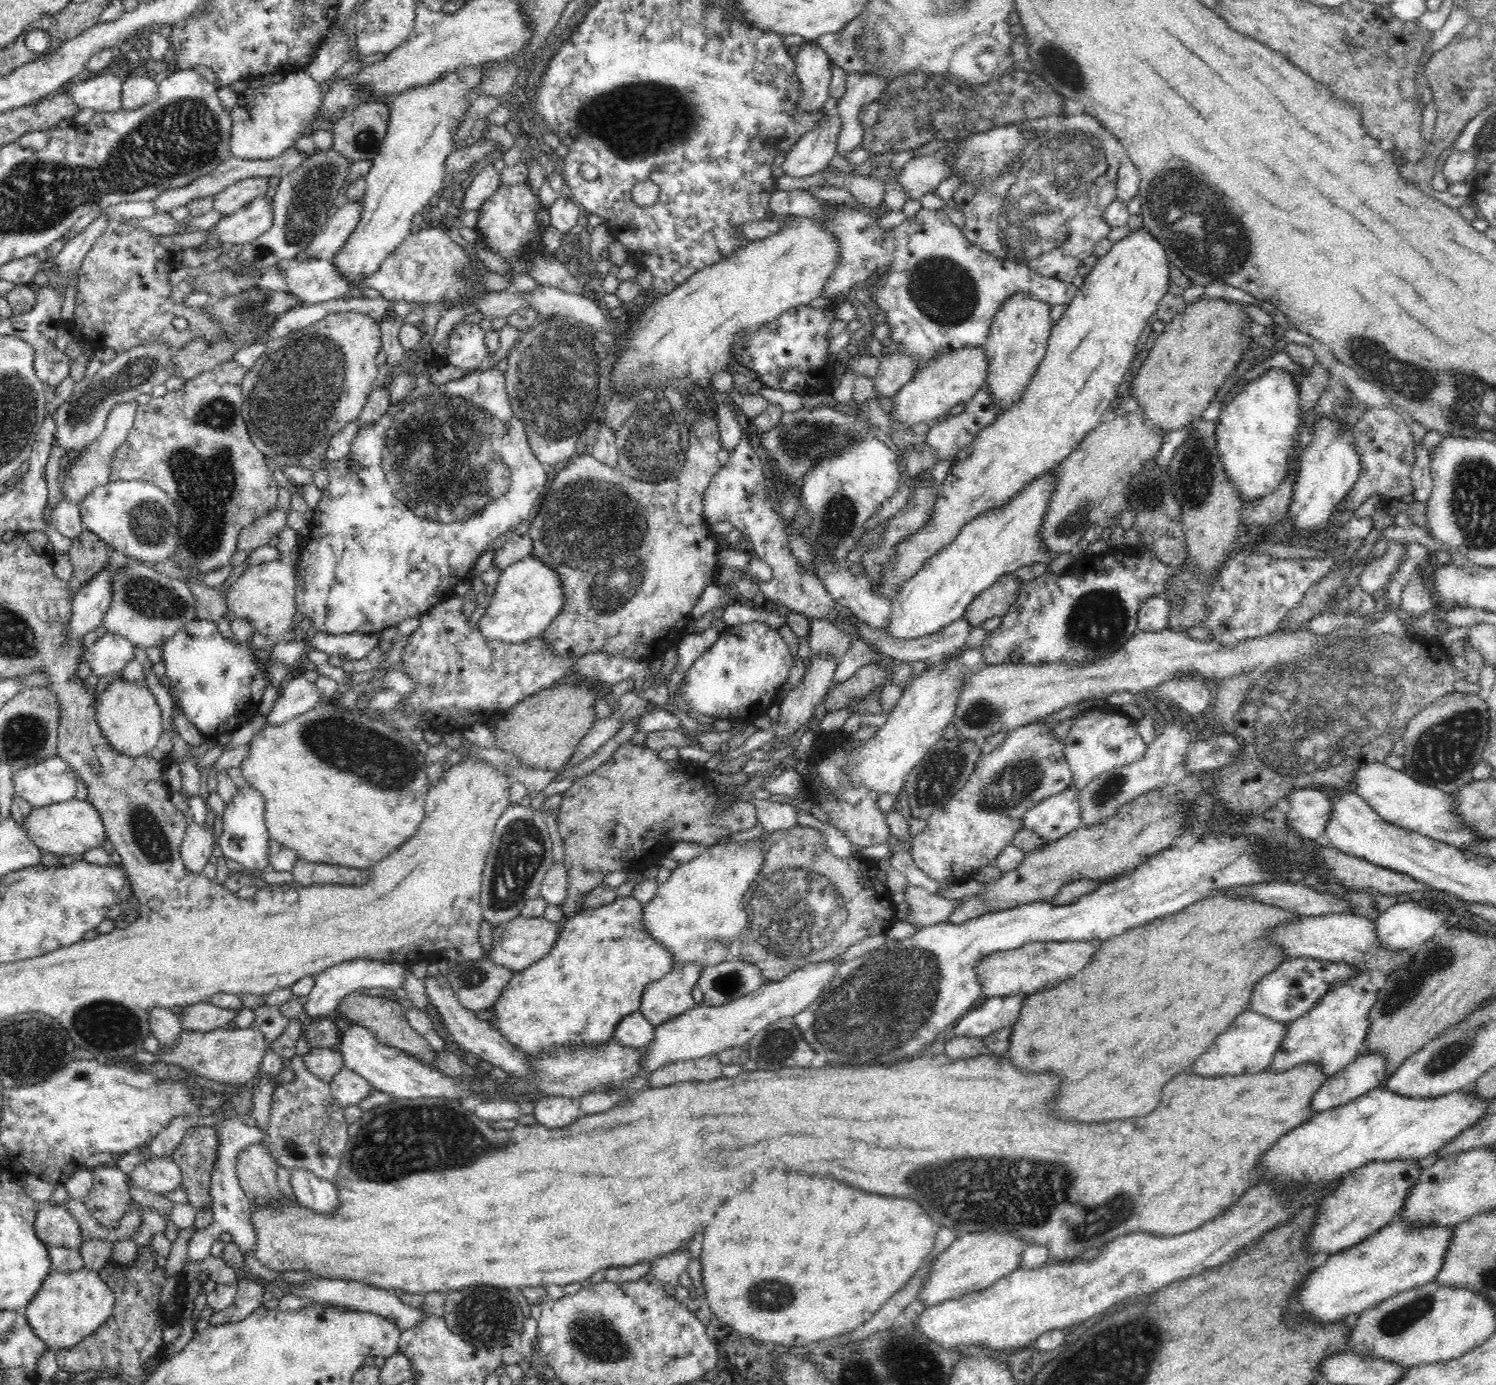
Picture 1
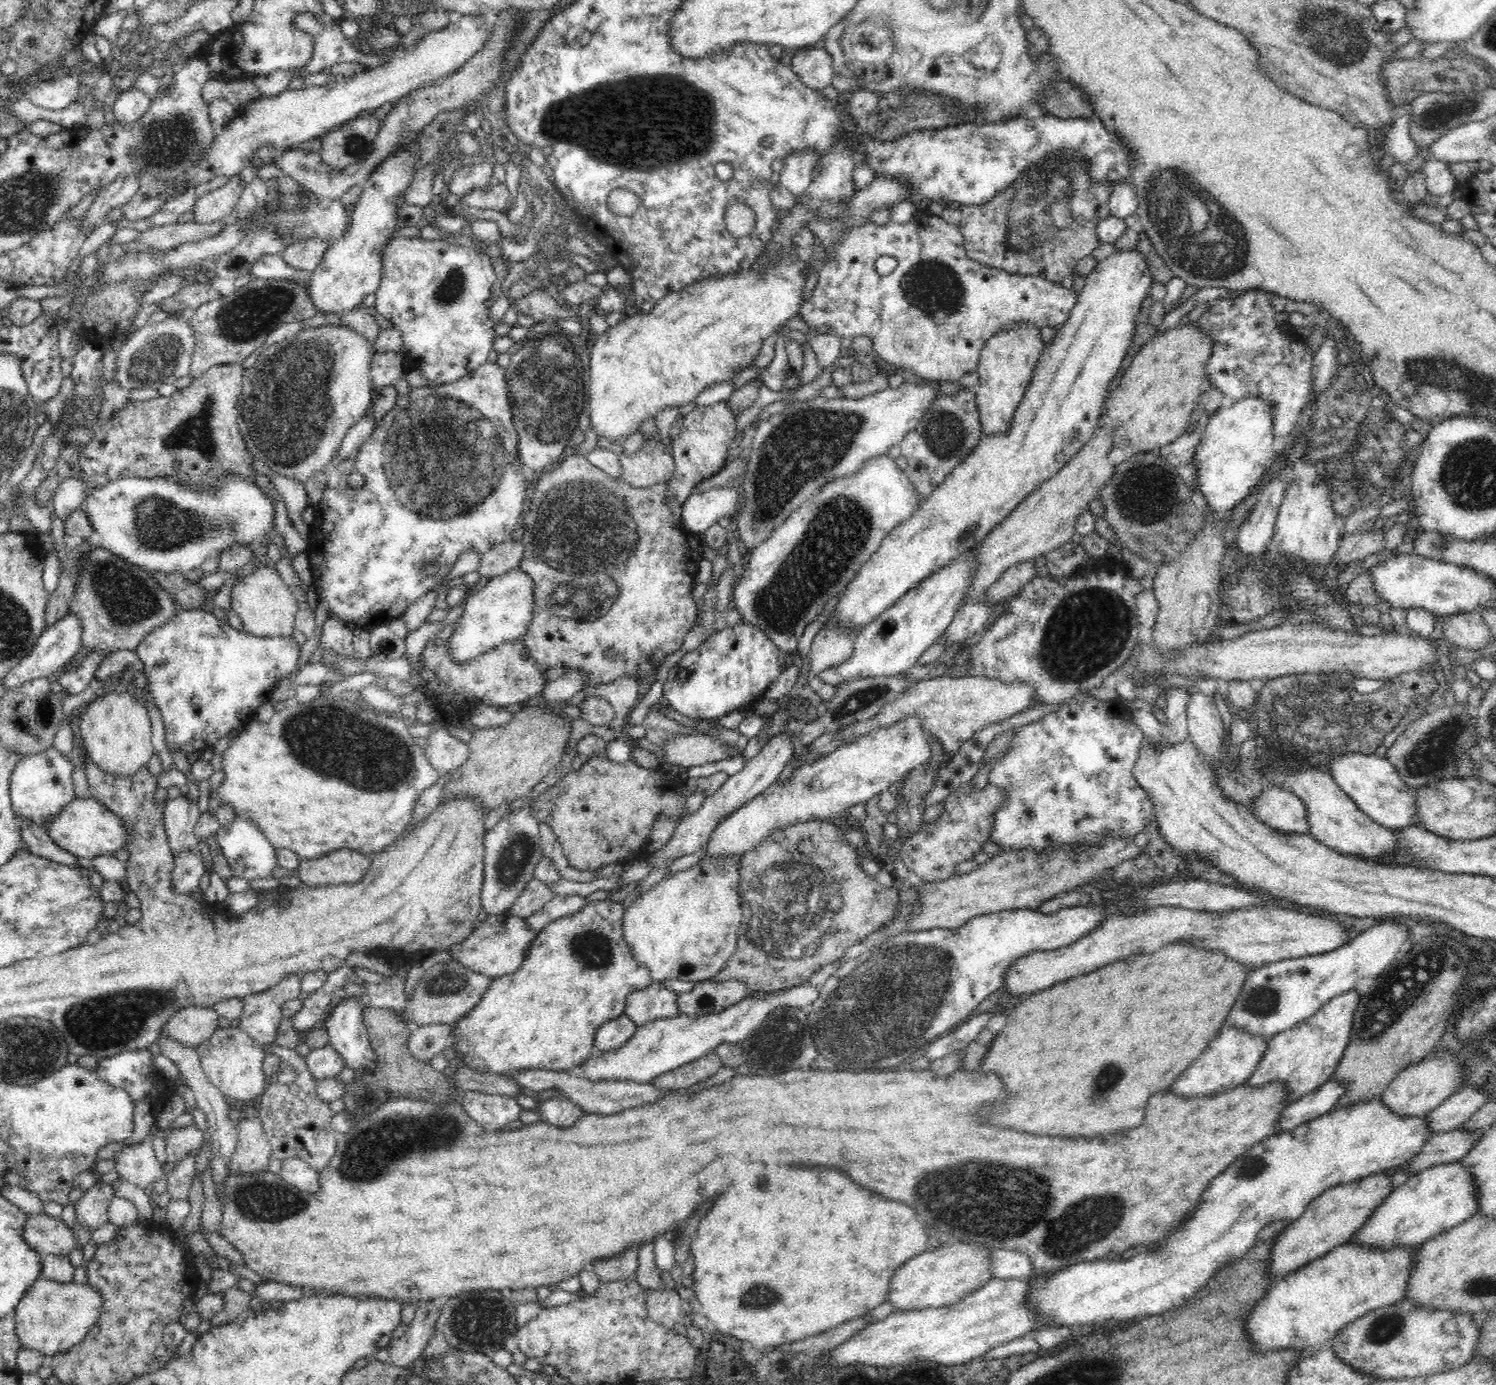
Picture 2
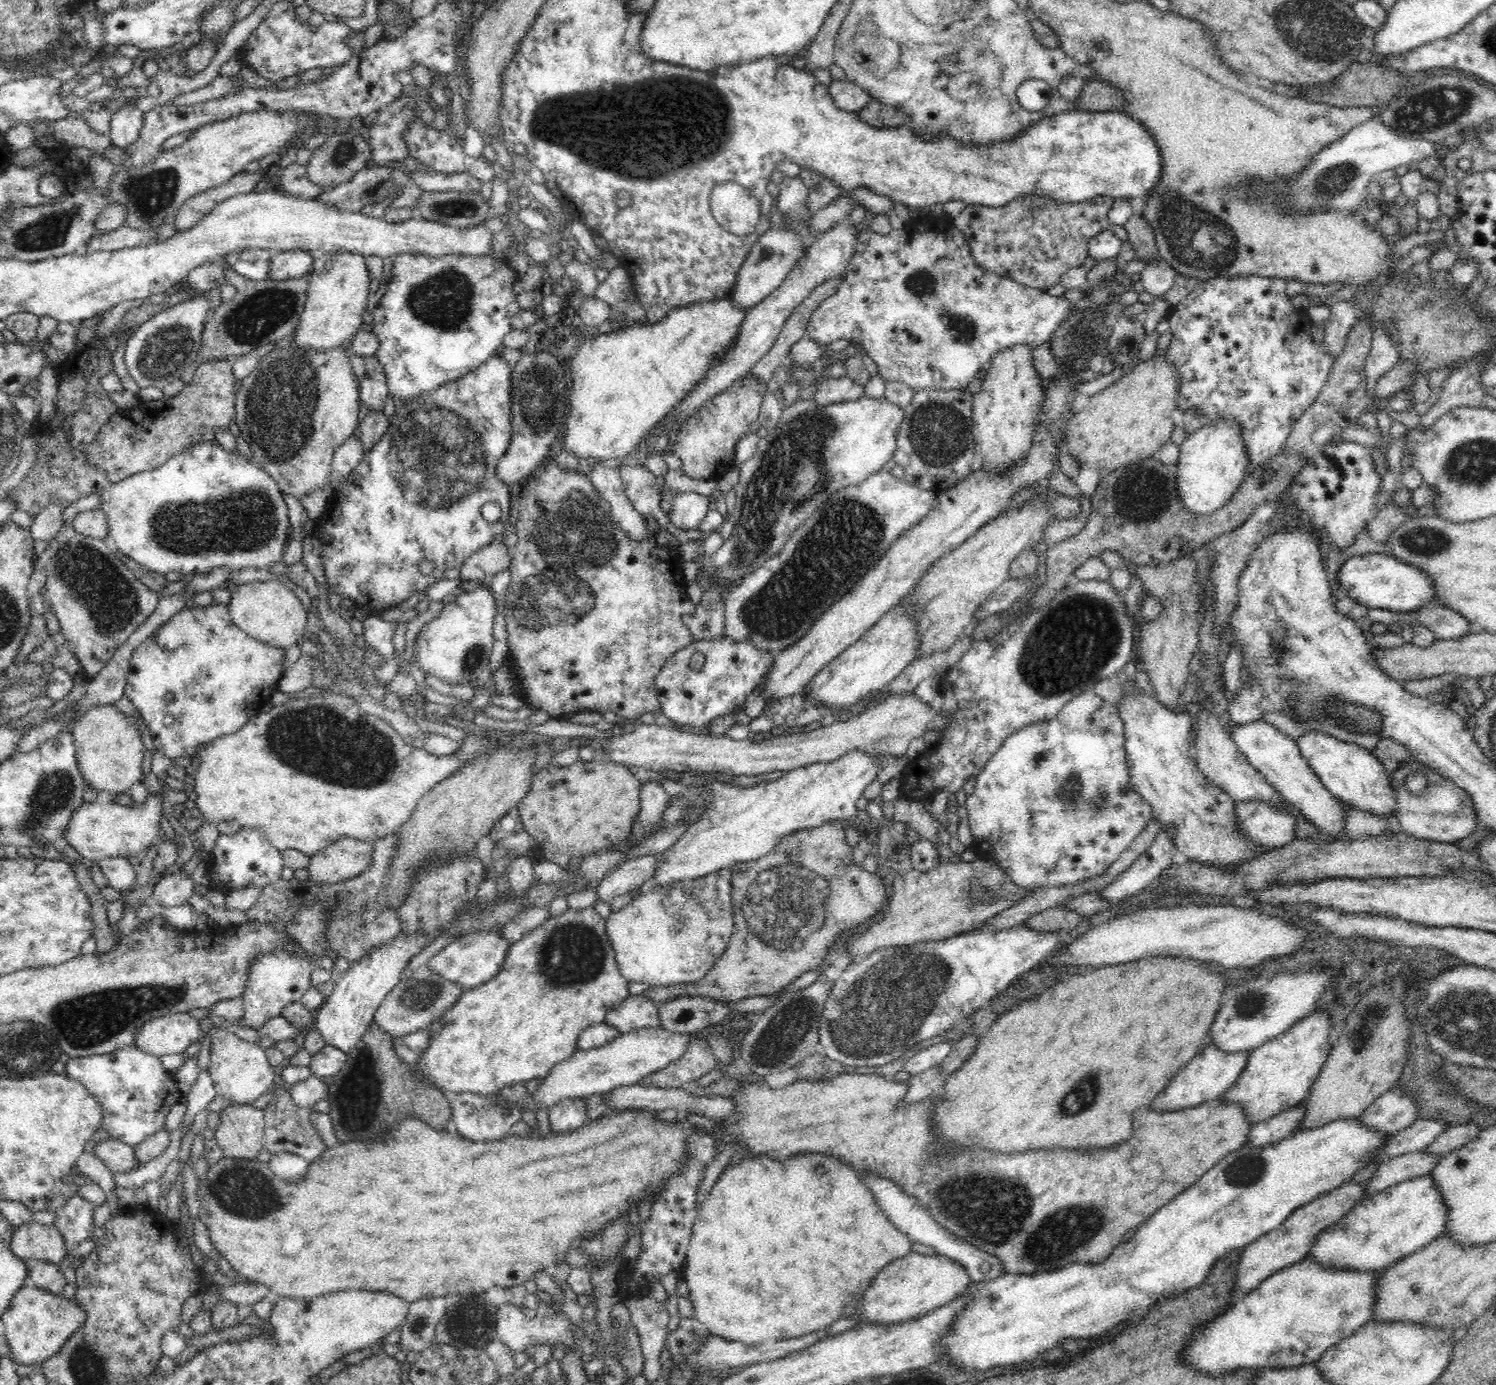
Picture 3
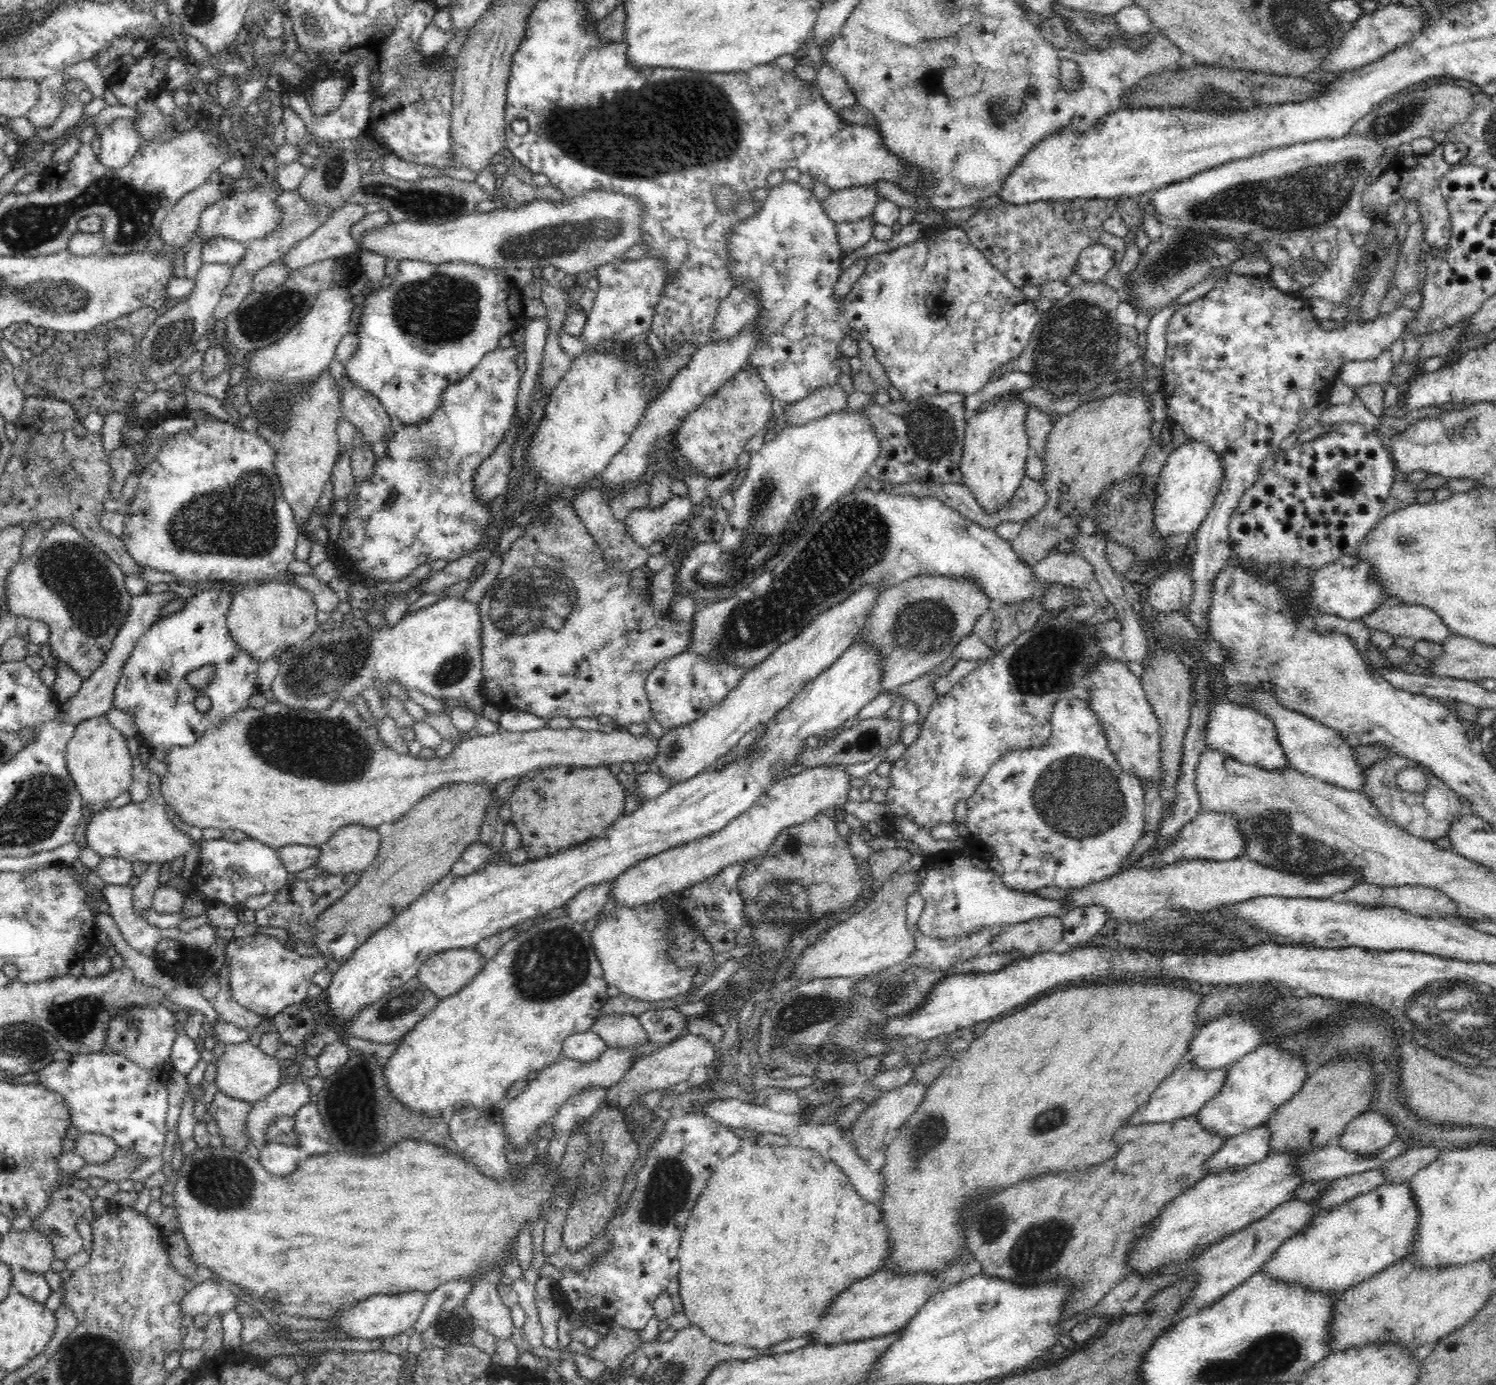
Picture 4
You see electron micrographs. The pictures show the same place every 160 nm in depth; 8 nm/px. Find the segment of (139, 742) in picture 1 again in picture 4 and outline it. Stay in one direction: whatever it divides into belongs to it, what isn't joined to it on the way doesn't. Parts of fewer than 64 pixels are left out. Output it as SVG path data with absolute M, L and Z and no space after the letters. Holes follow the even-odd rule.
M105 716L88 718L88 720L76 725L76 731L67 746L66 767L84 804L88 803L98 809L105 805L106 802L115 800L118 796L130 790L134 770L132 762L134 762L134 756L128 749L125 736L114 728Z

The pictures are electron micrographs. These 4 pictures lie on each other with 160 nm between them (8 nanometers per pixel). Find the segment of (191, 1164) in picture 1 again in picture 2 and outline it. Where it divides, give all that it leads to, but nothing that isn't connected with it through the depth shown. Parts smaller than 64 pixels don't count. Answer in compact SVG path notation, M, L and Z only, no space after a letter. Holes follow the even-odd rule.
M195 1125L174 1128L165 1139L166 1163L177 1165L188 1153L196 1155L204 1141L209 1141L207 1134Z

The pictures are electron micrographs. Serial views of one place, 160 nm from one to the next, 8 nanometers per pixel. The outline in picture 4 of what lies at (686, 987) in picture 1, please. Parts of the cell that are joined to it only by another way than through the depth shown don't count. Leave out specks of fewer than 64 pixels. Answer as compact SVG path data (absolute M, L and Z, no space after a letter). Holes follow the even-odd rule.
M628 1014L603 1015L592 1024L591 1031L604 1040L607 1048L632 1048L648 1040L637 1017Z

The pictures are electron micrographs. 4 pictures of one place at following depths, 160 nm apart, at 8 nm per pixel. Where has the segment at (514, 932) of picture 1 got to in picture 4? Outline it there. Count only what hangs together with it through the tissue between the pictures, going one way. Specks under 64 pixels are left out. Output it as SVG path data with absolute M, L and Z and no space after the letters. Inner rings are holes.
M473 947L450 948L431 954L422 963L417 979L440 999L456 994L486 964Z

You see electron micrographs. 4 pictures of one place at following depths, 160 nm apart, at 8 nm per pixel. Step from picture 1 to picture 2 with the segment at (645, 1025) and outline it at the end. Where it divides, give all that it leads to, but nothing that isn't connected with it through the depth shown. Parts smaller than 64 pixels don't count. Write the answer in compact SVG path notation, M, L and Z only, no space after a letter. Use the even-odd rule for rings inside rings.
M626 1015L600 1025L595 1032L595 1051L609 1051L622 1046L629 1038L632 1038L638 1028L637 1024Z

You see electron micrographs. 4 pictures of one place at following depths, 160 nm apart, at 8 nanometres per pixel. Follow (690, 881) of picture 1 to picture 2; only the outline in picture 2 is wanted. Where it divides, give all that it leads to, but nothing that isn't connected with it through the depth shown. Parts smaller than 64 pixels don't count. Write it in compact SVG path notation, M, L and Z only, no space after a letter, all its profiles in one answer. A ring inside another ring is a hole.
M742 854L704 856L692 868L655 884L624 909L624 942L630 947L635 961L649 970L653 982L678 979L698 983L707 980L719 973L735 954L740 920L743 919L739 895L741 858Z

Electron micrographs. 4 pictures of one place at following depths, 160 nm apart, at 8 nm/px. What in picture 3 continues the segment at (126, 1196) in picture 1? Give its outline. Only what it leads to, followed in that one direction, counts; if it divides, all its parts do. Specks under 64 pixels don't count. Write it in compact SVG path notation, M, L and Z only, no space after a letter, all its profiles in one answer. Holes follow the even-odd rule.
M72 1195L64 1208L56 1211L53 1226L60 1230L66 1241L66 1248L80 1246L82 1242L92 1238L96 1225L93 1222L94 1205L80 1195Z

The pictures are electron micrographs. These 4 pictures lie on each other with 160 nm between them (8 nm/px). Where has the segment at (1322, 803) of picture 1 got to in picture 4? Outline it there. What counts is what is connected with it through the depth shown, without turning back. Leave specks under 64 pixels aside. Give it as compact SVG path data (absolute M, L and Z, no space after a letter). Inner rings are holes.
M1203 810L1197 817L1187 822L1178 834L1175 834L1169 843L1160 851L1158 845L1152 845L1138 862L1134 862L1134 869L1156 869L1164 867L1177 860L1232 860L1243 855L1245 838L1240 832L1239 820L1233 814L1222 814Z

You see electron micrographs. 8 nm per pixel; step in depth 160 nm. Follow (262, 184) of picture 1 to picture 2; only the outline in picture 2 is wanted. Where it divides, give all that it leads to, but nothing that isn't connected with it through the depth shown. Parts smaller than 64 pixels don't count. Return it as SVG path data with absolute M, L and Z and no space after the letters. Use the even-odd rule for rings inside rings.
M234 175L222 187L199 195L193 208L194 222L208 224L230 218L246 187L240 175Z

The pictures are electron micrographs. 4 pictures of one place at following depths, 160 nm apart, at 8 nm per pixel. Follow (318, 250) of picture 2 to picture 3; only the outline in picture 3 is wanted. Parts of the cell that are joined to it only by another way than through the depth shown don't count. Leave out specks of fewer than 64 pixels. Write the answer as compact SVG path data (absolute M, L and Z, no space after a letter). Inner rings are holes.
M308 251L275 252L270 260L270 281L284 281L299 278L311 270L314 260Z

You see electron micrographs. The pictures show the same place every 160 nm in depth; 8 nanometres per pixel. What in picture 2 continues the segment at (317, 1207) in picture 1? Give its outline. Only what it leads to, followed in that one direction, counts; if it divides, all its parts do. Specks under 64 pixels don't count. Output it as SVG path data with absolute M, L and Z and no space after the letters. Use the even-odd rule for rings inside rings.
M288 1157L281 1160L281 1177L292 1187L295 1191L299 1191L303 1196L310 1196L319 1189L318 1172L316 1172L308 1162L301 1158Z

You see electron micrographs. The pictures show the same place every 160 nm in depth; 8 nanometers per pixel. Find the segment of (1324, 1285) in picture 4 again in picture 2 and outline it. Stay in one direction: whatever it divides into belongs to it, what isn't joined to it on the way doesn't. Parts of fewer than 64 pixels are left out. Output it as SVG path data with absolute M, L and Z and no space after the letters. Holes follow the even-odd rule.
M1457 1161L1438 1164L1408 1176L1404 1185L1392 1189L1348 1244L1388 1251L1397 1247L1418 1248L1428 1240L1469 1220L1478 1212L1479 1202L1474 1179L1468 1169L1468 1166Z

